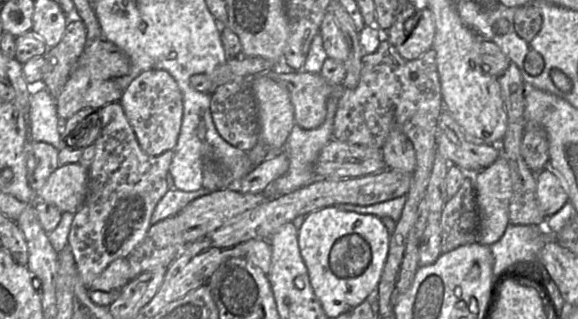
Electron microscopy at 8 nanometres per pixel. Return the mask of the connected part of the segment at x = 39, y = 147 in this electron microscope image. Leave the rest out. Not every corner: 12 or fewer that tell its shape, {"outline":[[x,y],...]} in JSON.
{"outline":[[30,142],[36,166],[28,184],[36,193],[60,167],[59,150]]}

